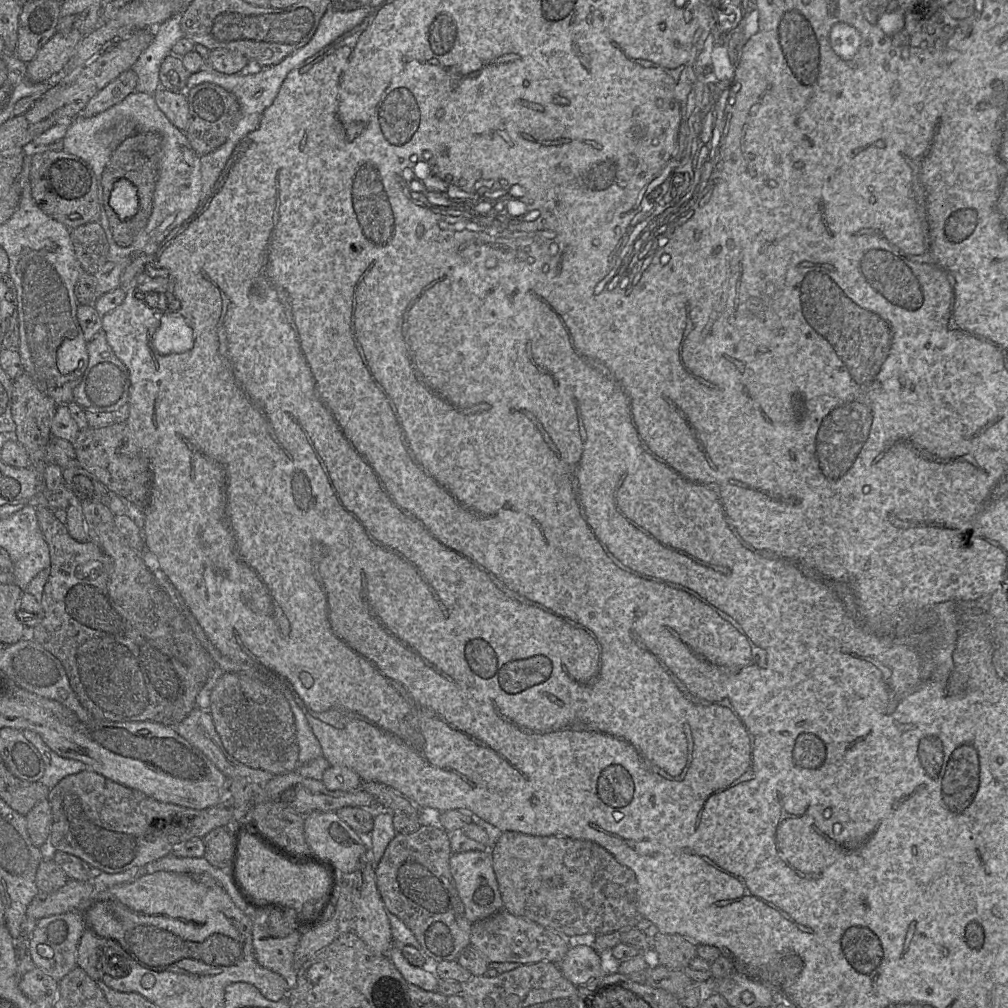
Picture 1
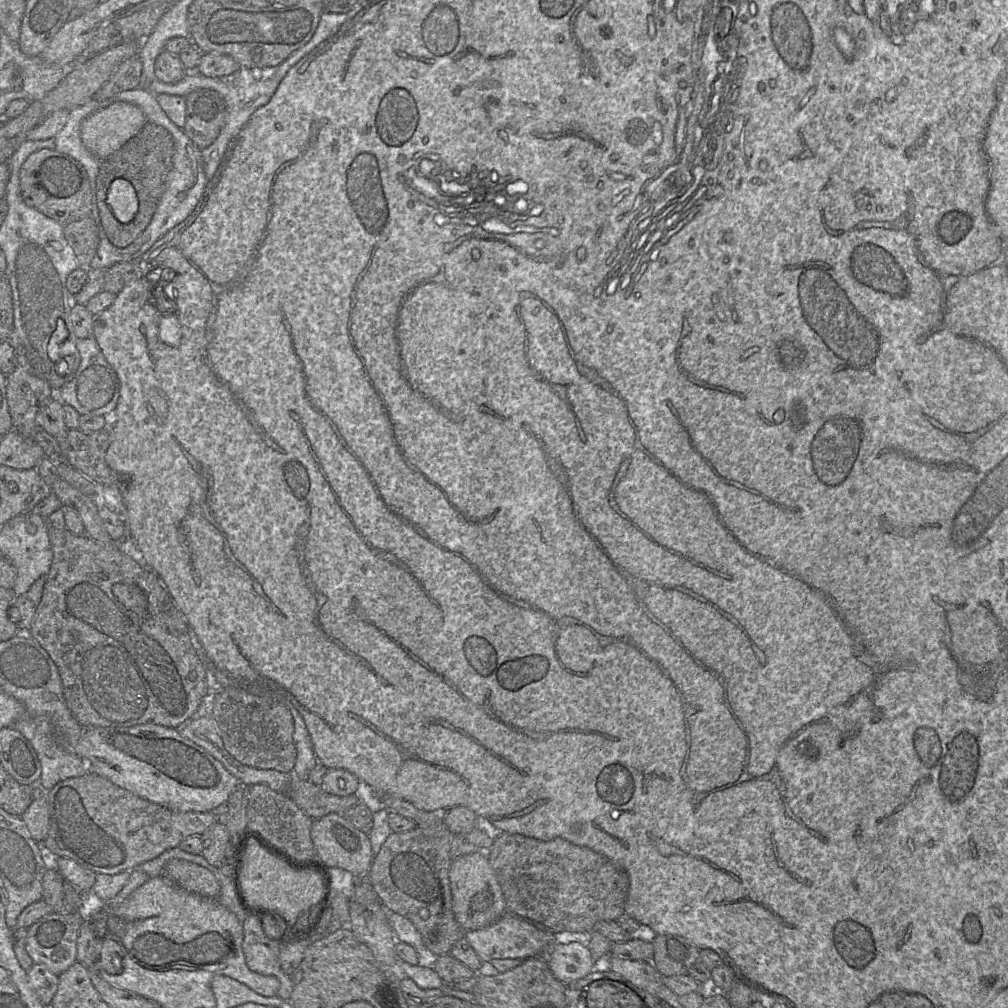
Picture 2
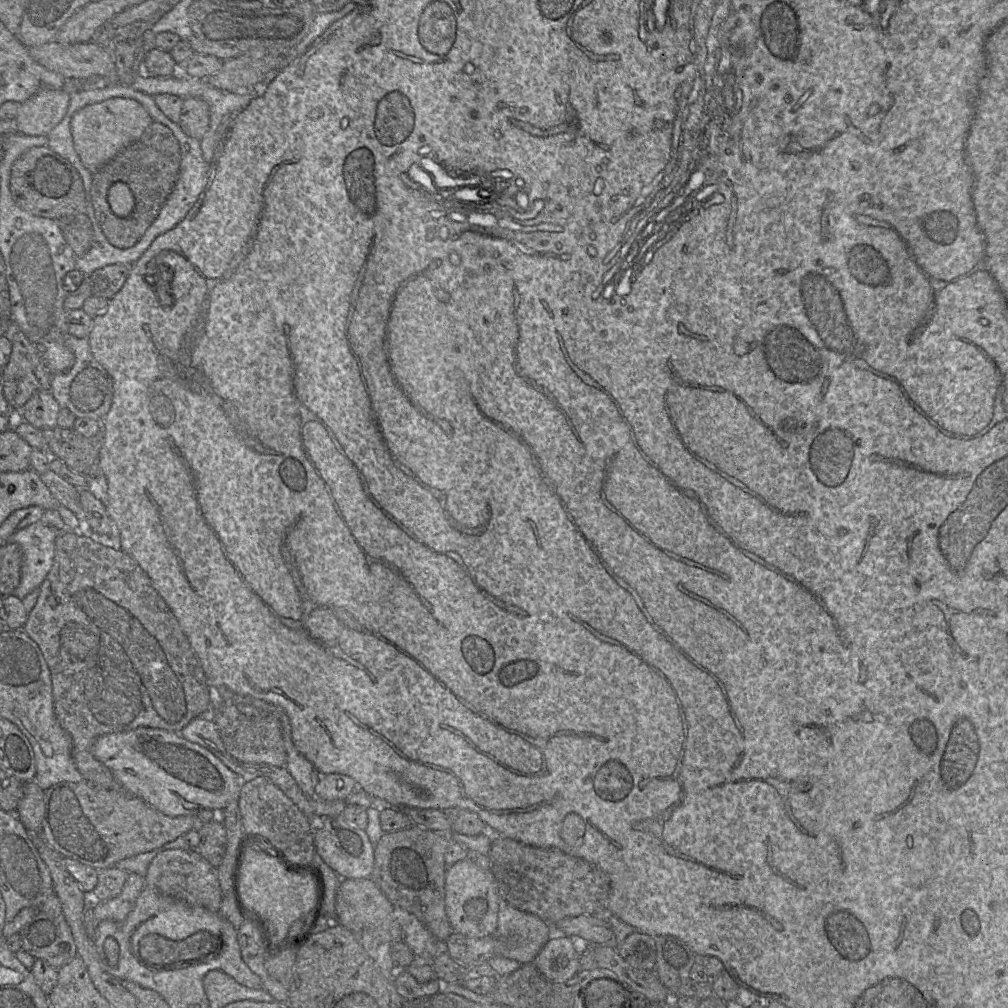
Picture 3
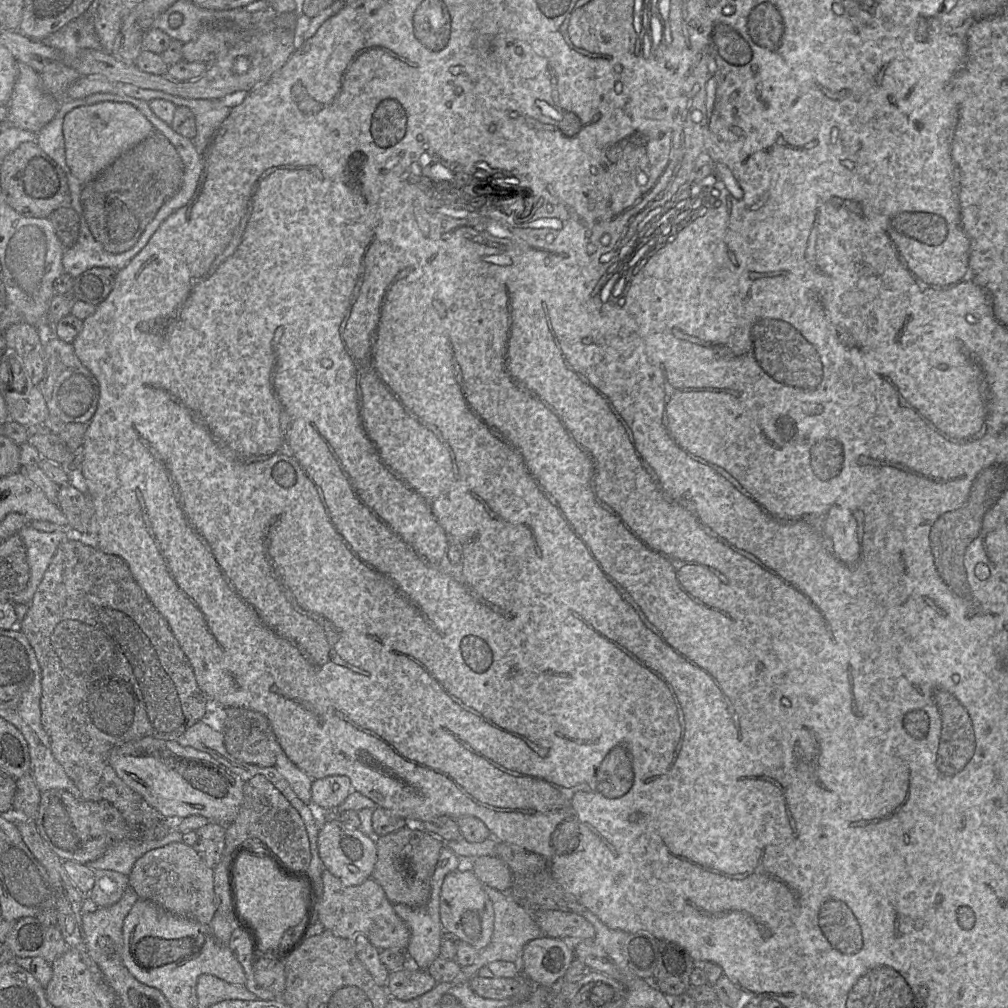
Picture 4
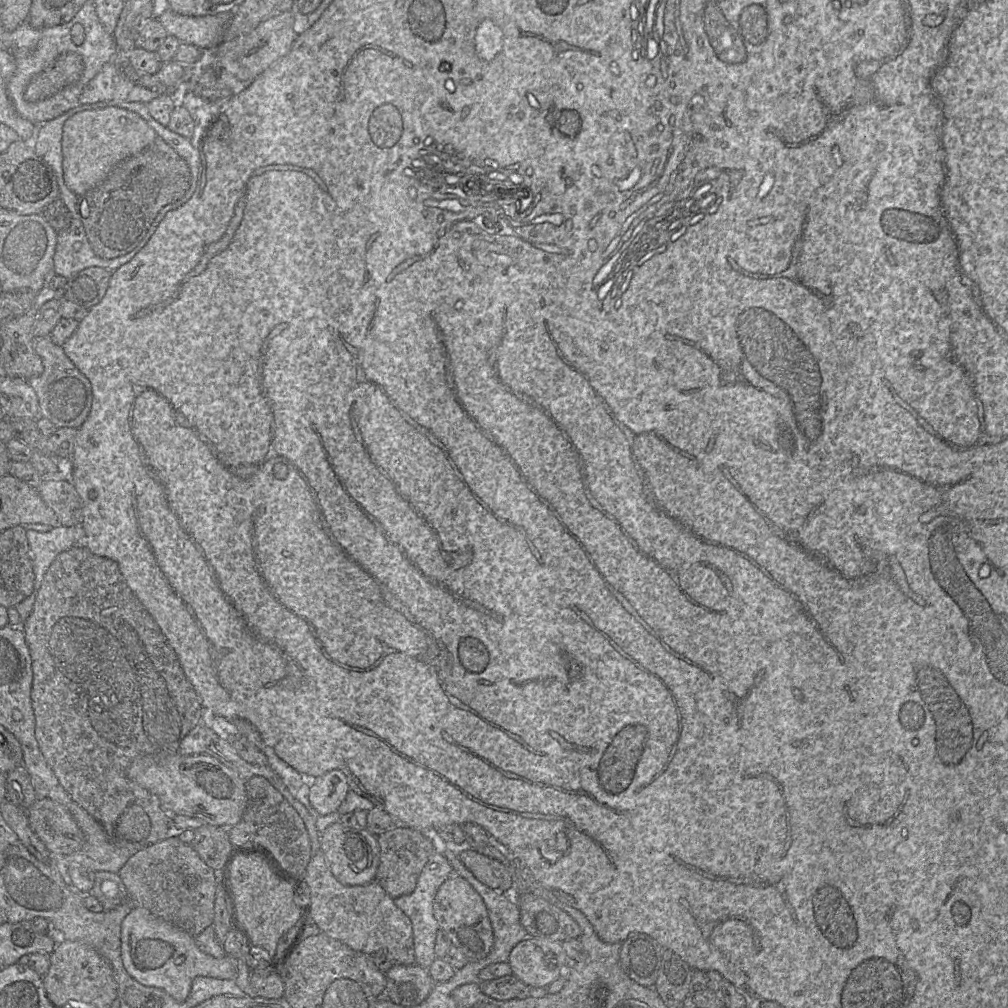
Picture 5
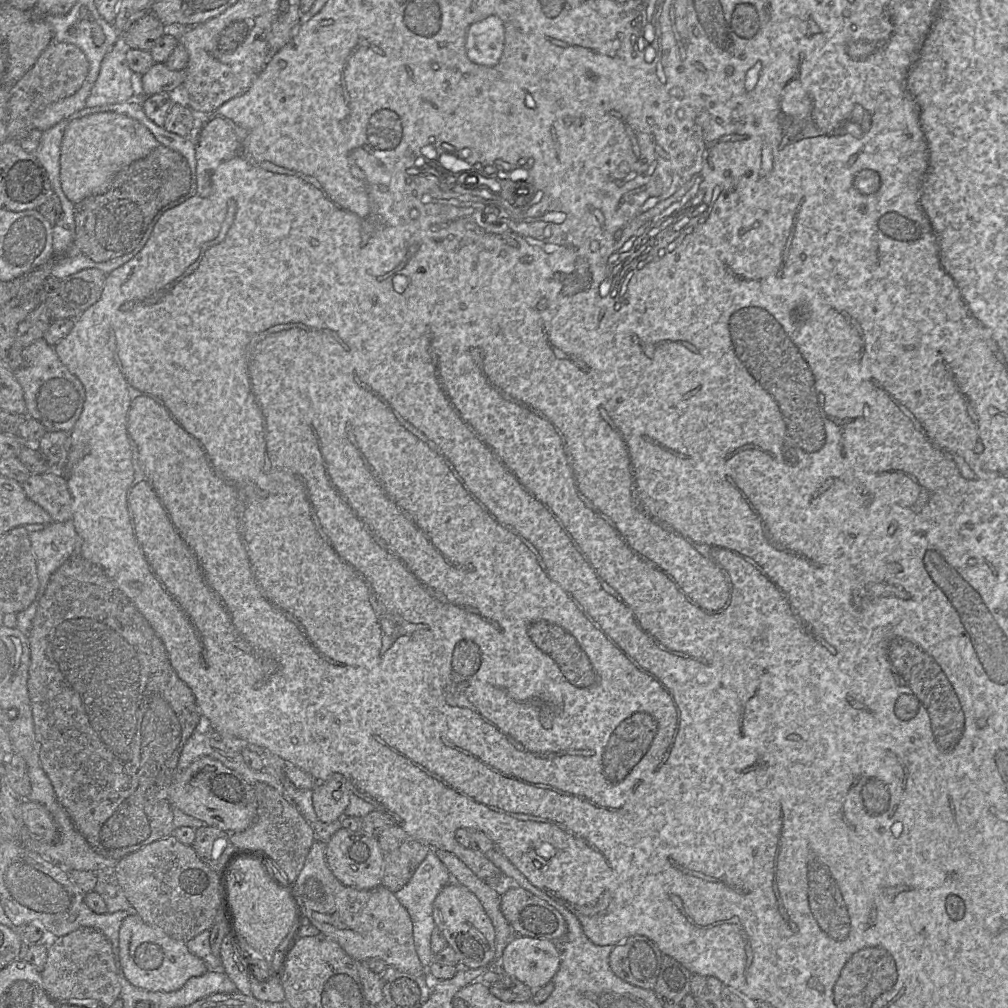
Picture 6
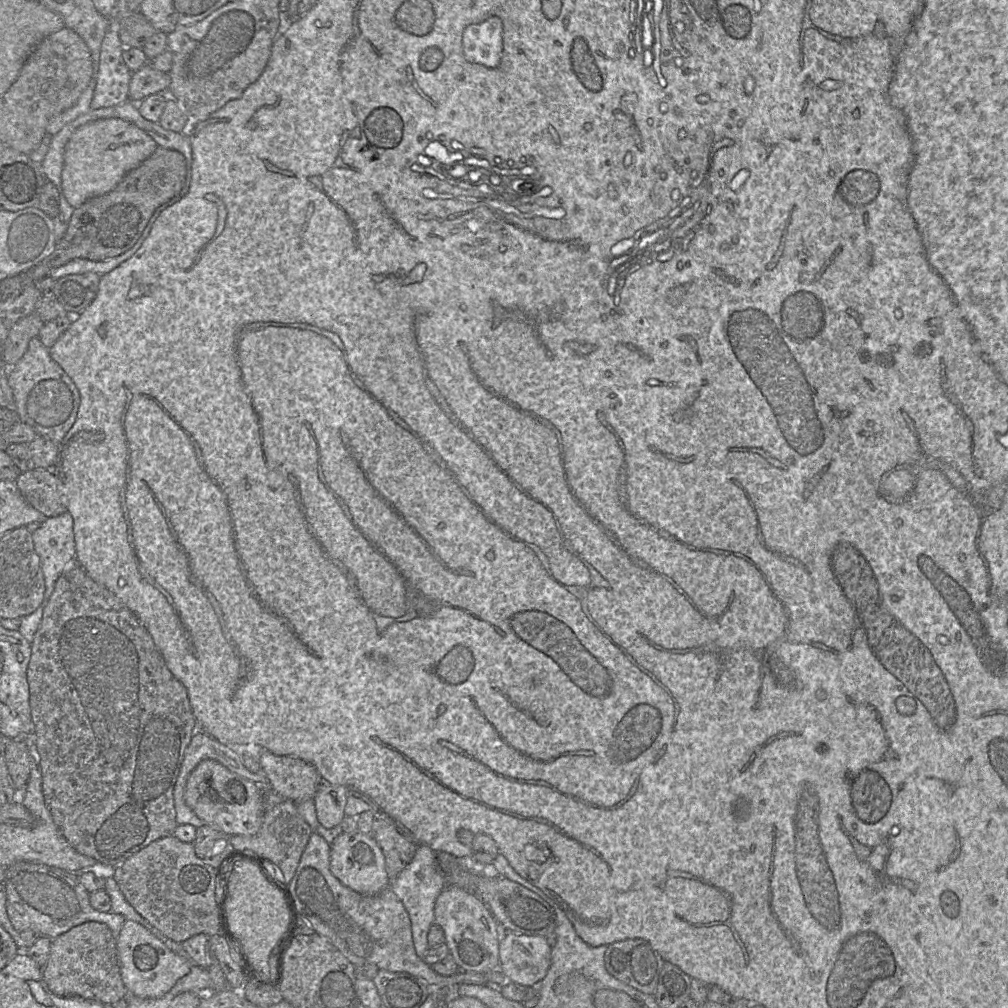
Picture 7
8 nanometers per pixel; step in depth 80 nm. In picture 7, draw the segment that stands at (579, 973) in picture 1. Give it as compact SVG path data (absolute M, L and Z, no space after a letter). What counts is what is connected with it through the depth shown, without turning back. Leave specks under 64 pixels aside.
M504 931L499 941L499 970L507 981L532 987L546 976L551 951L543 936Z

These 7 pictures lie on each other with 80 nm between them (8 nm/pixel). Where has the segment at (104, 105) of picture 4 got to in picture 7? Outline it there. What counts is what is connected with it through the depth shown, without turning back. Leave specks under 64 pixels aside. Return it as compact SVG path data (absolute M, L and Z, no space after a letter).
M119 118L98 119L76 129L64 151L62 190L73 207L112 191L124 176L148 159L158 145L136 125Z

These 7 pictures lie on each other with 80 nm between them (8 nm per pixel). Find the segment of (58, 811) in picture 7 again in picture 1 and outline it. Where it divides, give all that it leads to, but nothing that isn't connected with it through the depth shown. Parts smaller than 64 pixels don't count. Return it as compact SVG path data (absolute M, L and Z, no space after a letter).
M41 486L40 491L35 497L36 511L38 523L41 532L46 540L50 551L50 575L46 582L40 601L43 608L44 617L41 622L33 628L33 638L40 643L47 651L55 656L63 665L65 672L69 678L69 683L75 694L77 695L82 706L90 713L92 718L112 721L112 722L134 722L134 721L150 721L157 722L167 726L176 726L184 720L189 713L196 707L196 699L203 687L176 656L174 644L164 644L164 640L152 640L144 637L119 611L116 604L109 595L108 584L112 572L112 561L94 542L87 540L79 542L73 539L65 524L60 522L54 515L54 510L49 506L47 492Z

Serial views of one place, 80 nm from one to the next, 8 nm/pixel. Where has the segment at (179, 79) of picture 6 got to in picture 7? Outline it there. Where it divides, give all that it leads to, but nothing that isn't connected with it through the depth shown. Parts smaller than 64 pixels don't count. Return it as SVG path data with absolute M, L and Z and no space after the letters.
M145 64L131 75L129 84L129 100L135 104L143 99L168 90L171 78L168 73L161 72Z

